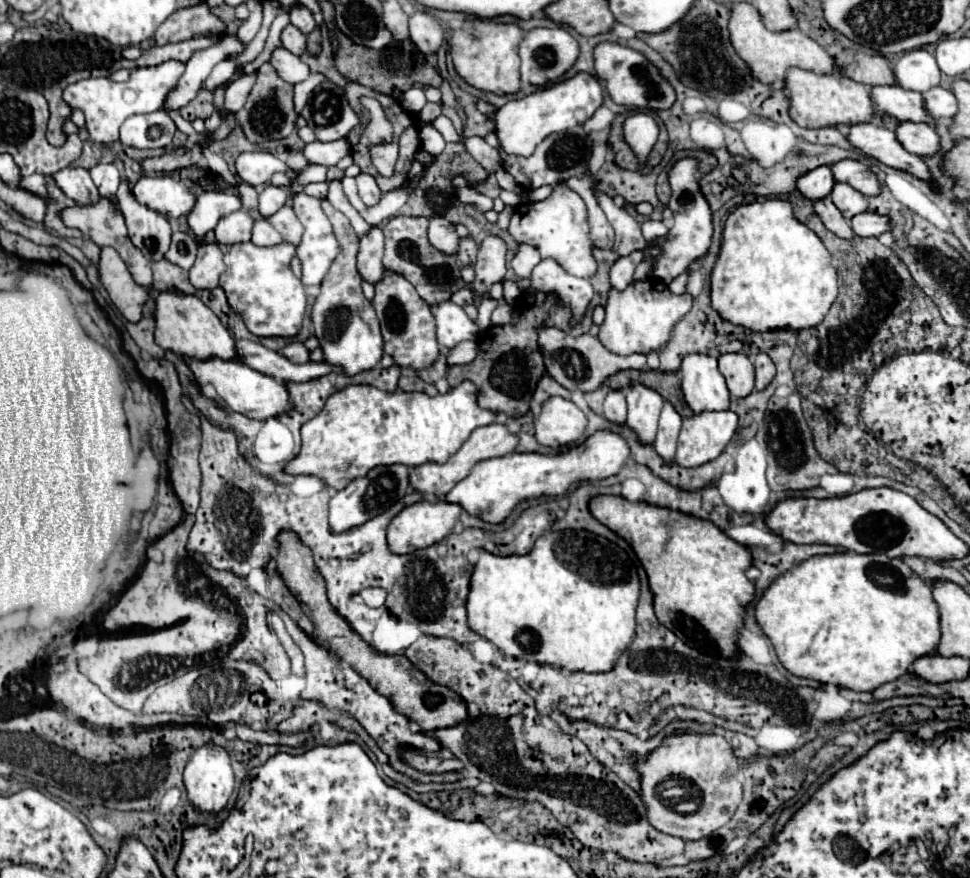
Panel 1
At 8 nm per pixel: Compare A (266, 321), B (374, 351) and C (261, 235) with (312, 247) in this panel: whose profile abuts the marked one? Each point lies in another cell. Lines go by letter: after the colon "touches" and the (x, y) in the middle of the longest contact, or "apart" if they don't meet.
A: touches (303, 284)
B: touches (335, 239)
C: apart

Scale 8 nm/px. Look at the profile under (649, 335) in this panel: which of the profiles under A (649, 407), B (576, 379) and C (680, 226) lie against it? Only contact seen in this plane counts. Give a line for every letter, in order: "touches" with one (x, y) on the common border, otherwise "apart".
A: apart
B: touches (617, 352)
C: touches (660, 279)

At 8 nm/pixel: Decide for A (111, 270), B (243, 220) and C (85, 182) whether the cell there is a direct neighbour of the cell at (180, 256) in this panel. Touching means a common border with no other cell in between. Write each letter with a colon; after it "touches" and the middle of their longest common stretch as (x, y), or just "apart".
A: apart
B: apart
C: apart

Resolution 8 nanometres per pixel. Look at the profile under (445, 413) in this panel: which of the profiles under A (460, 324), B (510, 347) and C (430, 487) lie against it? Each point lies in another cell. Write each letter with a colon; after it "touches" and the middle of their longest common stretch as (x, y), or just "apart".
A: apart
B: touches (477, 394)
C: touches (455, 452)

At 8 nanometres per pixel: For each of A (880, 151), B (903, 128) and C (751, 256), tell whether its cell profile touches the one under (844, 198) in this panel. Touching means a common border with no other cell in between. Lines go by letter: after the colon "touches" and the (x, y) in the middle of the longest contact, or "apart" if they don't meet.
A: apart
B: apart
C: apart

